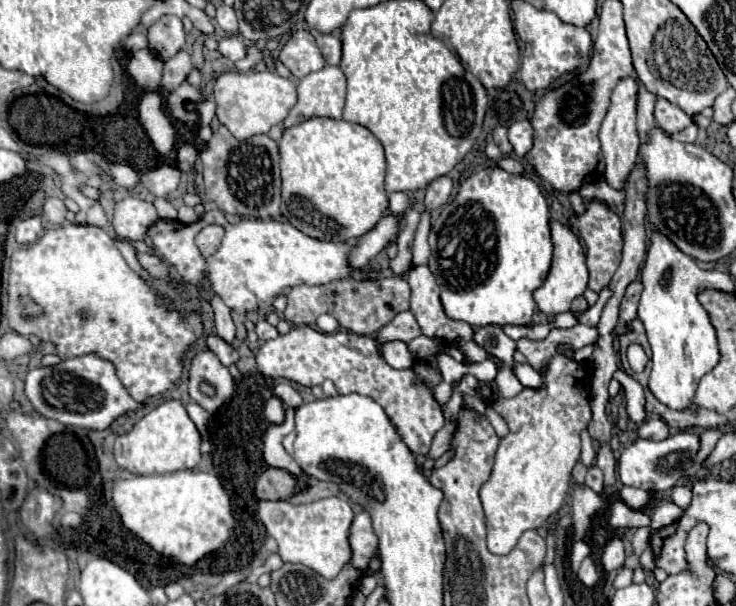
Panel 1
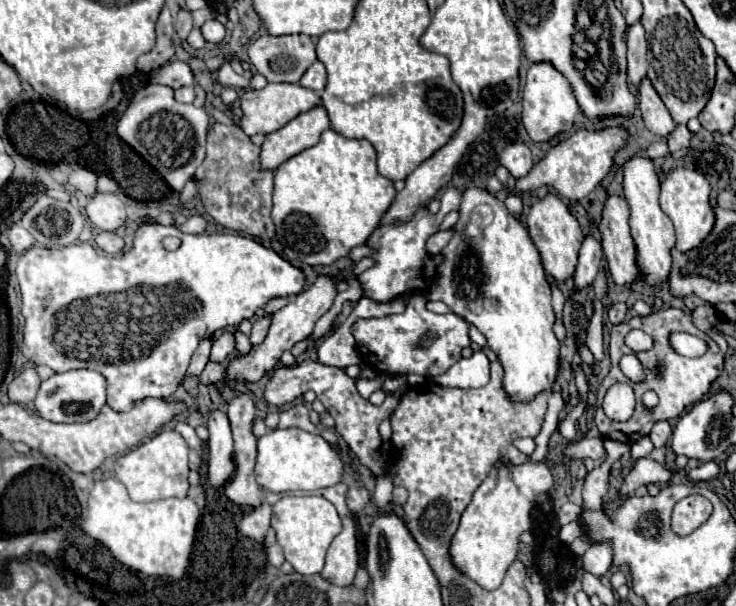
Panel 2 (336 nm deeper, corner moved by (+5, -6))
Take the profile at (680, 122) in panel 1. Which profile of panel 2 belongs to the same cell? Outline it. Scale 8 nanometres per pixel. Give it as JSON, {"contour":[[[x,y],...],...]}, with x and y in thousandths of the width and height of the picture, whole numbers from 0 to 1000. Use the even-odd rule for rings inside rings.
{"contour":[[[875,129],[872,142],[870,142],[870,168],[867,168],[867,178],[872,185],[872,195],[875,195],[878,211],[886,221],[902,228],[902,224],[908,224],[908,221],[916,218],[918,201],[913,198],[908,178],[897,165],[897,158],[891,155],[891,149],[880,135],[880,129]]]}

